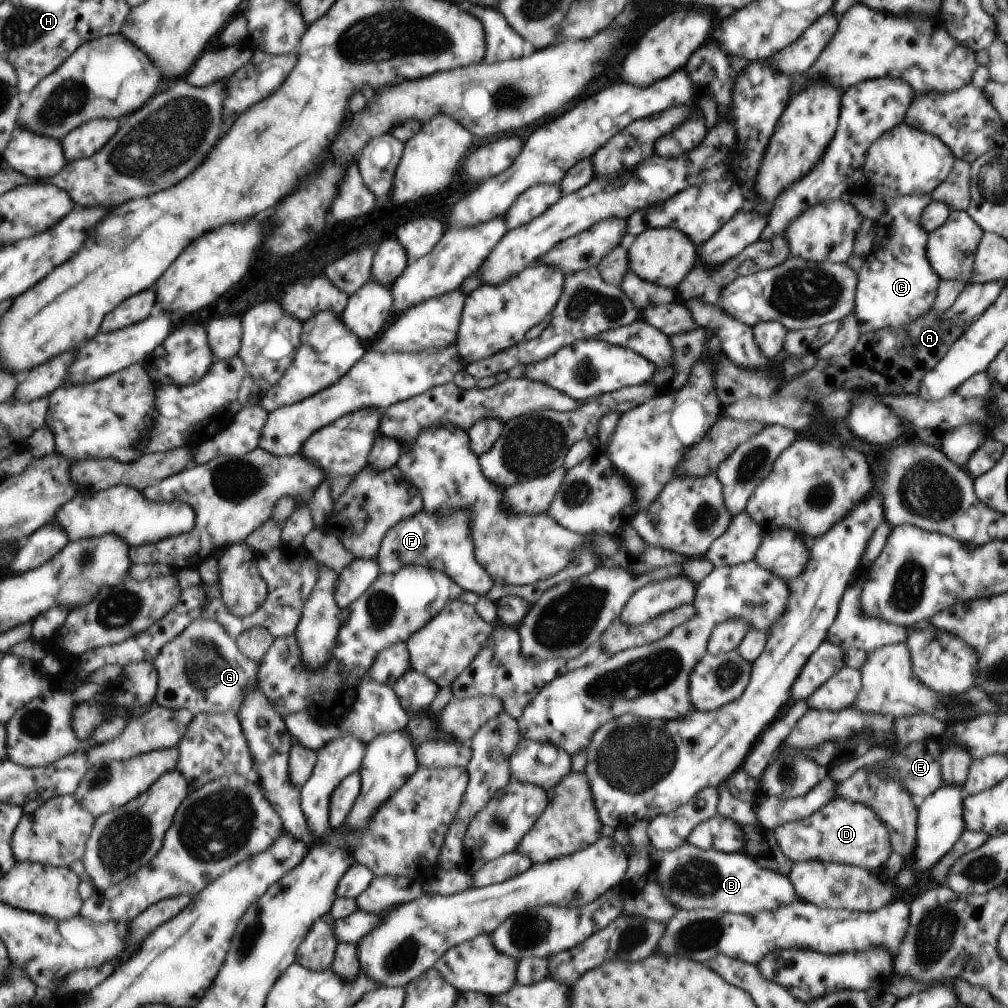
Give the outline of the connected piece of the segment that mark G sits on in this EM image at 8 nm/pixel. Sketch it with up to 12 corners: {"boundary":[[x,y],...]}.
{"boundary":[[216,619],[154,660],[156,702],[239,712],[261,668]]}

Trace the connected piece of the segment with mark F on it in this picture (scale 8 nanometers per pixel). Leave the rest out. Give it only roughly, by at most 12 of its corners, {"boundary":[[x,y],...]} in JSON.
{"boundary":[[470,509],[419,511],[389,528],[380,574],[445,573],[479,598],[493,586],[470,536]]}

